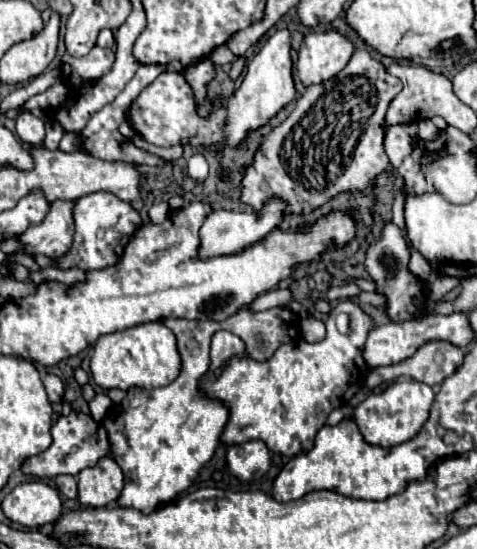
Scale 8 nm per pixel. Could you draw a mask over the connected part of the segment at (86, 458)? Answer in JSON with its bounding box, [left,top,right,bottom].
[21,410,109,478]

